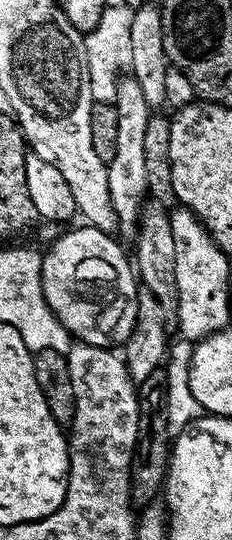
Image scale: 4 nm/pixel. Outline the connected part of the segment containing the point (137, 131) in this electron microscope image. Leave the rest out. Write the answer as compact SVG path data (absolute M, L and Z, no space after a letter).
M130 75L121 76L116 83L114 104L117 109L117 142L111 149L110 160L107 162L108 182L110 183L110 203L116 212L116 219L121 230L125 229L129 235L135 234L142 212L142 206L146 201L148 188L146 187L146 158L144 150L144 136L146 135L146 123L150 116L150 110L146 98L142 96L142 87Z

